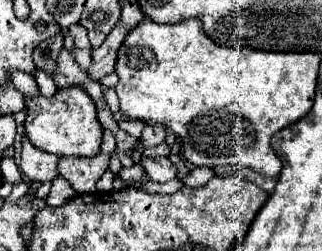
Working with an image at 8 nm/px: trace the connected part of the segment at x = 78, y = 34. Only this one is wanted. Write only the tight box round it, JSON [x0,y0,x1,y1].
[68,23,90,51]

